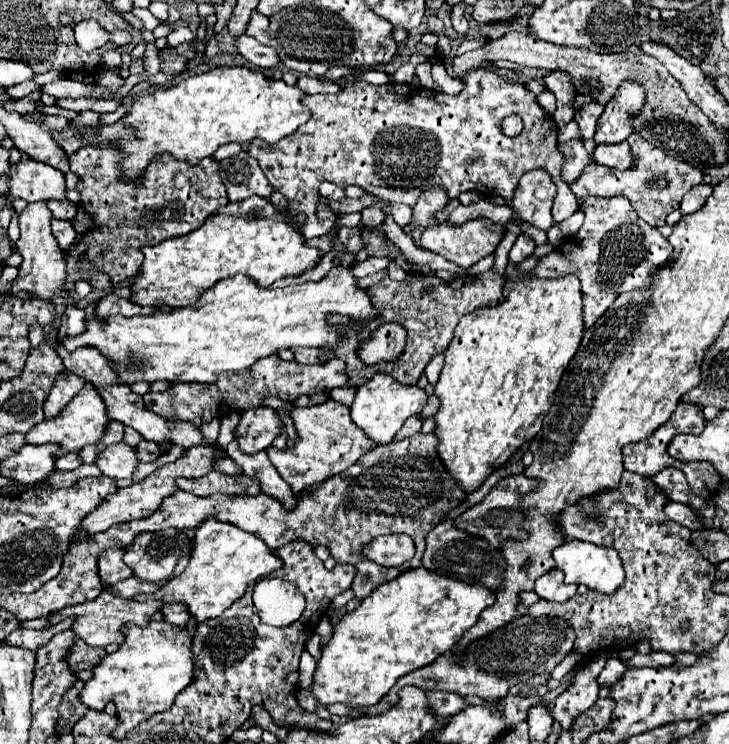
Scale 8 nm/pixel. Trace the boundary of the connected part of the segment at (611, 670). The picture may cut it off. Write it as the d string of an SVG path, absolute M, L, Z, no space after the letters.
M609 658L609 660L607 660L607 666L605 666L603 672L599 674L599 684L613 686L623 674L625 674L625 664L623 664L619 658Z

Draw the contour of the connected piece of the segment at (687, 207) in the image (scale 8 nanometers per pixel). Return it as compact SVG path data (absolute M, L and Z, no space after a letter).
M697 184L693 186L685 196L683 196L683 202L681 202L681 212L683 214L691 214L695 210L699 210L705 200L711 196L713 192L713 186L711 184Z

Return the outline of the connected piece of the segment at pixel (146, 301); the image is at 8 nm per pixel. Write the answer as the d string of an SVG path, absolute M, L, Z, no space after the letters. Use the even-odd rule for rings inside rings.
M247 198L245 210L241 210L241 202L230 203L231 210L208 217L199 230L143 247L143 266L129 284L129 300L139 306L181 308L193 304L199 294L215 282L239 272L251 276L255 284L265 284L269 288L279 278L299 276L315 266L319 252L307 248L305 238L299 234L305 220L303 214L299 214L293 224L287 224L289 214L277 212L267 198Z

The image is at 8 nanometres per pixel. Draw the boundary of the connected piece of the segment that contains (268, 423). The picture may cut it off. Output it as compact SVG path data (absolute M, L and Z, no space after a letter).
M249 408L241 414L235 428L239 450L245 454L257 454L271 446L275 436L281 432L281 420L273 408Z

